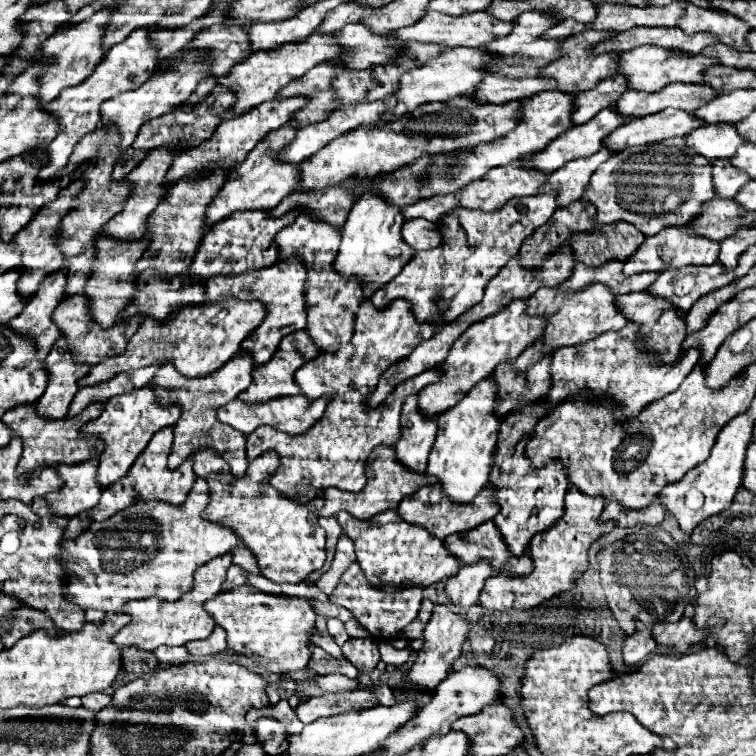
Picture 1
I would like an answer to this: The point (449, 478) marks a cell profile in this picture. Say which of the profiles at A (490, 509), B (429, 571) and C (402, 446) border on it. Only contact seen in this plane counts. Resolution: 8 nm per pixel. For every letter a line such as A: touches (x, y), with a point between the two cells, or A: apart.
A: touches (458, 501)
B: apart
C: touches (432, 444)

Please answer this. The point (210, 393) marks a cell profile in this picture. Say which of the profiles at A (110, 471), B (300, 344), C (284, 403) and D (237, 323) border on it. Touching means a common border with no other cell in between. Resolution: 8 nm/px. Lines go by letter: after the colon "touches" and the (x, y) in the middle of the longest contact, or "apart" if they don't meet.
A: touches (161, 404)
B: touches (250, 381)
C: touches (227, 402)
D: touches (198, 376)

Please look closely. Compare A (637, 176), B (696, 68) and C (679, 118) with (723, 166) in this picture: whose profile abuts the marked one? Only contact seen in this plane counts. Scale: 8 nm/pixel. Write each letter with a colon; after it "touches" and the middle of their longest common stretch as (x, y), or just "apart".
A: touches (712, 179)
B: apart
C: apart

